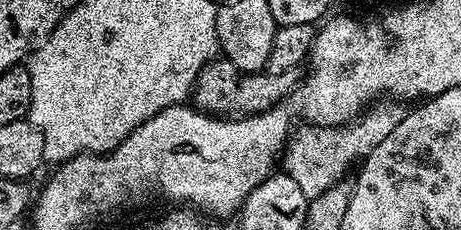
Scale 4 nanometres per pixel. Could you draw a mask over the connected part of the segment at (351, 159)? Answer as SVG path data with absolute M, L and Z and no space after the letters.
M399 101L376 102L368 106L358 119L342 127L296 126L281 156L282 166L287 166L284 167L286 174L297 181L301 193L305 193L309 201L316 199L321 193L325 193L325 189L340 182L351 166L354 168L366 159L370 151L377 149L377 145L381 145L381 141L385 141L385 137L389 137L389 133L393 133L397 125L401 125L405 114L405 107L402 105L404 106Z

